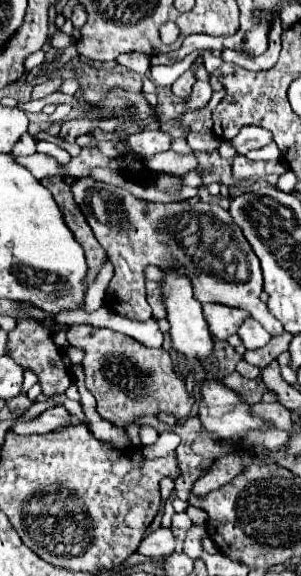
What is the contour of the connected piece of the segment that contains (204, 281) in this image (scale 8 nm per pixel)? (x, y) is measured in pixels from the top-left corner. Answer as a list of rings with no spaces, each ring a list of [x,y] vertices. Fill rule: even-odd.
[[[91,177],[75,179],[71,193],[115,267],[115,275],[109,281],[105,295],[107,305],[115,313],[133,321],[151,319],[152,309],[147,302],[143,267],[179,263],[179,267],[193,279],[195,297],[201,303],[223,303],[249,311],[251,317],[257,319],[271,336],[284,332],[279,319],[271,315],[269,307],[259,297],[263,291],[259,259],[239,227],[233,223],[229,211],[201,201],[197,205],[149,203],[125,189],[95,181]]]

